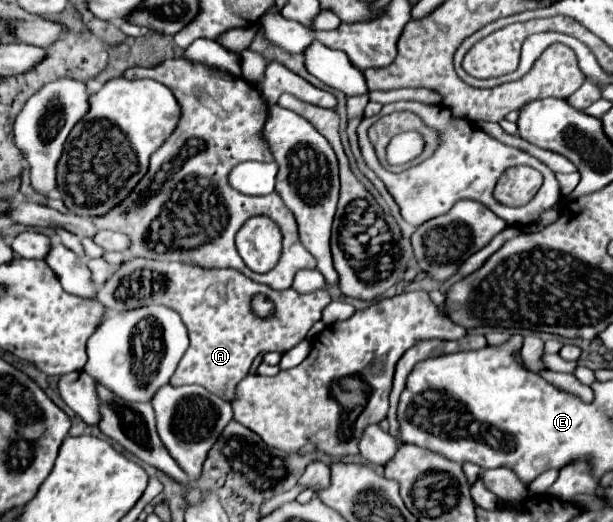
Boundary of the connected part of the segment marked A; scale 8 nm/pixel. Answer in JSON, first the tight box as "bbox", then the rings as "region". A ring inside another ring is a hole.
{"bbox":[98,258,330,402],"region":[[[132,258],[120,266],[120,270],[98,290],[98,300],[104,304],[110,312],[124,312],[148,304],[166,304],[174,308],[180,316],[184,326],[188,328],[190,336],[190,348],[182,356],[174,376],[170,378],[170,384],[182,386],[182,384],[200,384],[212,394],[232,402],[236,384],[248,374],[248,368],[252,366],[252,360],[260,352],[288,352],[292,346],[296,346],[300,340],[306,338],[308,330],[322,318],[322,310],[330,304],[330,294],[326,288],[318,292],[298,294],[294,288],[288,290],[272,290],[264,284],[256,284],[250,278],[246,278],[238,270],[204,270],[194,264],[182,264],[182,262],[158,262],[158,260],[144,260],[144,258]],[[262,294],[272,300],[274,314],[268,318],[258,318],[252,314],[252,296]]]}

